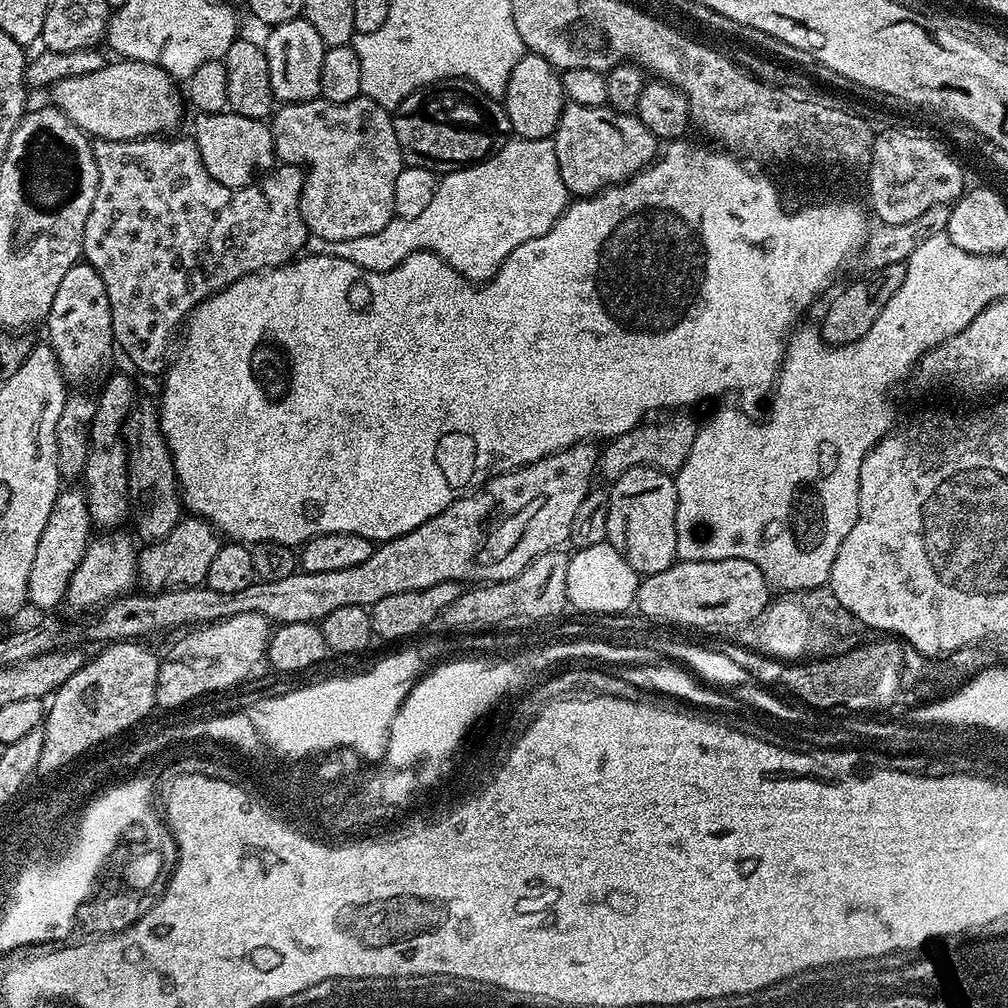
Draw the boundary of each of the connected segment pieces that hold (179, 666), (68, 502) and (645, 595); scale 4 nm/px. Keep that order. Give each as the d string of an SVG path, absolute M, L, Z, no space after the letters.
M256 612L234 614L225 620L188 630L184 637L160 660L156 682L156 703L162 709L188 704L207 692L224 692L244 680L256 663L265 659L270 621Z
M76 486L65 487L58 495L50 510L46 530L38 538L38 551L34 553L34 563L30 565L30 582L28 583L28 604L36 608L54 608L65 601L68 583L90 543L90 521L88 502L83 491Z
M722 558L721 560L681 560L677 559L675 564L671 564L666 570L662 570L653 576L645 576L637 583L636 586L636 603L635 611L640 611L641 617L647 618L652 622L659 622L665 626L679 626L684 630L716 630L722 626L734 626L735 624L745 624L750 622L750 618L758 618L758 614L762 614L762 610L768 604L770 599L770 585L765 580L762 570L758 566L754 566L754 562L750 562L746 558Z

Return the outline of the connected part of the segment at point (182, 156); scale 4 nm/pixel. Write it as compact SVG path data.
M158 135L144 136L140 140L96 140L93 143L94 158L98 162L98 194L94 194L94 206L90 206L90 214L86 218L86 230L82 234L83 259L90 266L94 266L94 270L98 270L98 278L102 278L102 286L106 286L106 298L110 298L112 339L115 347L119 351L120 348L124 351L125 358L142 375L157 375L156 377L165 371L174 337L181 331L192 309L197 308L203 300L210 298L216 292L221 292L226 286L238 282L238 278L248 276L252 272L262 272L265 268L277 268L280 264L287 264L288 261L297 259L305 251L310 235L300 209L300 195L304 189L306 175L303 167L281 163L267 174L253 180L252 183L241 188L231 188L222 186L222 182L214 182L214 178L206 170L200 152L191 139L168 139L172 138Z

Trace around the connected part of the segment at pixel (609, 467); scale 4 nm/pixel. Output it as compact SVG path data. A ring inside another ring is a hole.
M668 414L663 418L653 419L651 422L642 422L634 430L621 436L615 436L614 439L603 445L598 456L599 475L601 477L604 475L605 481L611 482L617 480L622 474L626 474L626 470L643 464L675 474L682 466L682 462L690 458L690 446L694 446L697 431L698 424L695 424L688 414ZM652 422L653 424L648 424Z

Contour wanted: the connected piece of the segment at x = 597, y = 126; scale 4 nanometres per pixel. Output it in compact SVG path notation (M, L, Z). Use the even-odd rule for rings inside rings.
M571 102L565 103L564 113L556 127L554 143L556 146L556 157L558 158L558 170L562 174L562 182L568 187L569 193L576 198L594 196L597 192L611 185L623 184L624 181L629 180L631 176L636 176L643 168L647 168L658 155L658 147L656 148L656 146L658 146L658 139L646 128L637 115L632 112L617 112L615 108L607 106L603 108L595 108L594 106L582 106L581 104L573 104Z

